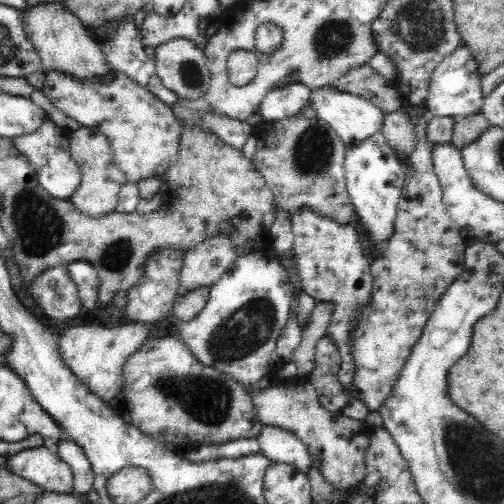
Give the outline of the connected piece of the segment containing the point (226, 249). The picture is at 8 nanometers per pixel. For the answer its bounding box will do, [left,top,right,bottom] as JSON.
[178,238,239,298]

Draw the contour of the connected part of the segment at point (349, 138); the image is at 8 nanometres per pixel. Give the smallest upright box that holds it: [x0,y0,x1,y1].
[309,85,385,147]

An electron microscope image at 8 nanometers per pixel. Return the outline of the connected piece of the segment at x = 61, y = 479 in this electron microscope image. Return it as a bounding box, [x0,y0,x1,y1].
[5,445,73,493]

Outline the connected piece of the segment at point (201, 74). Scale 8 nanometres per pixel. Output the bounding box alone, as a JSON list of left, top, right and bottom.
[154,38,212,100]

